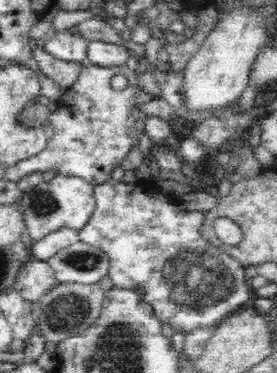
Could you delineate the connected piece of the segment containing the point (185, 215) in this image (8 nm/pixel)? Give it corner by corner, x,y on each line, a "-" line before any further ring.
105,180
93,187
93,197
95,198
95,207
90,215
90,218
78,229
79,238
94,244
102,250
103,254
107,256
107,276
110,277
110,284
113,290
127,289
138,294
146,303
150,304
150,308
154,310
154,317
162,323
162,328
170,328
170,332
186,336
197,332
198,330
212,330
214,331
224,320
234,311
240,310
251,304
255,297
255,292
252,290
251,279
246,275
247,266
234,257
232,253
214,246
208,239
204,238
197,229
198,223
206,214
206,208
186,208
182,204
172,204
168,198
156,198
156,196
146,196
146,194
132,194
131,185
122,183
120,181

